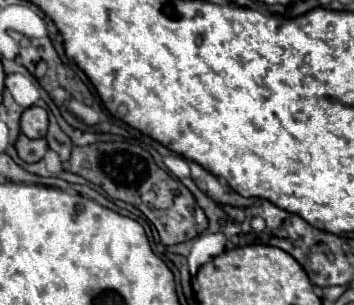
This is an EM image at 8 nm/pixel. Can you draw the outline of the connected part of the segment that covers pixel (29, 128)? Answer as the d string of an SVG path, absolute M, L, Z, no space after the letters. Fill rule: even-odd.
M28 107L20 117L20 129L30 139L40 139L48 129L48 115L42 107Z

